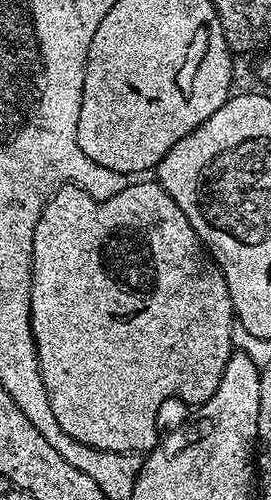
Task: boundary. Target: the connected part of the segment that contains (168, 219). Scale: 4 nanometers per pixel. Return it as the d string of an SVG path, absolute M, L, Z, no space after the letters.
M139 179L136 183L128 183L125 191L121 191L121 195L113 195L96 199L90 197L84 189L76 187L74 184L64 185L62 189L58 189L50 199L47 200L47 206L41 211L41 219L37 219L37 227L33 231L33 255L31 256L31 334L35 340L35 350L37 351L37 359L39 360L39 370L41 371L41 379L45 383L45 391L49 395L49 407L53 409L53 416L57 419L57 423L61 423L61 431L65 431L65 435L73 435L73 439L77 439L81 443L85 443L94 449L101 451L109 451L110 453L137 453L146 455L159 444L161 440L161 432L155 426L155 416L159 413L159 408L166 403L170 397L176 397L179 401L184 401L187 405L198 407L204 401L208 401L217 391L217 383L221 383L221 375L227 366L227 360L231 357L233 346L231 344L231 327L233 324L233 310L231 308L231 296L229 295L229 287L225 283L223 273L219 270L215 260L211 258L210 252L204 249L202 243L199 242L197 231L193 231L193 227L189 223L189 219L185 217L185 211L181 211L181 207L177 207L177 203L173 203L171 196L166 193L161 186L154 180L143 181L147 179Z

